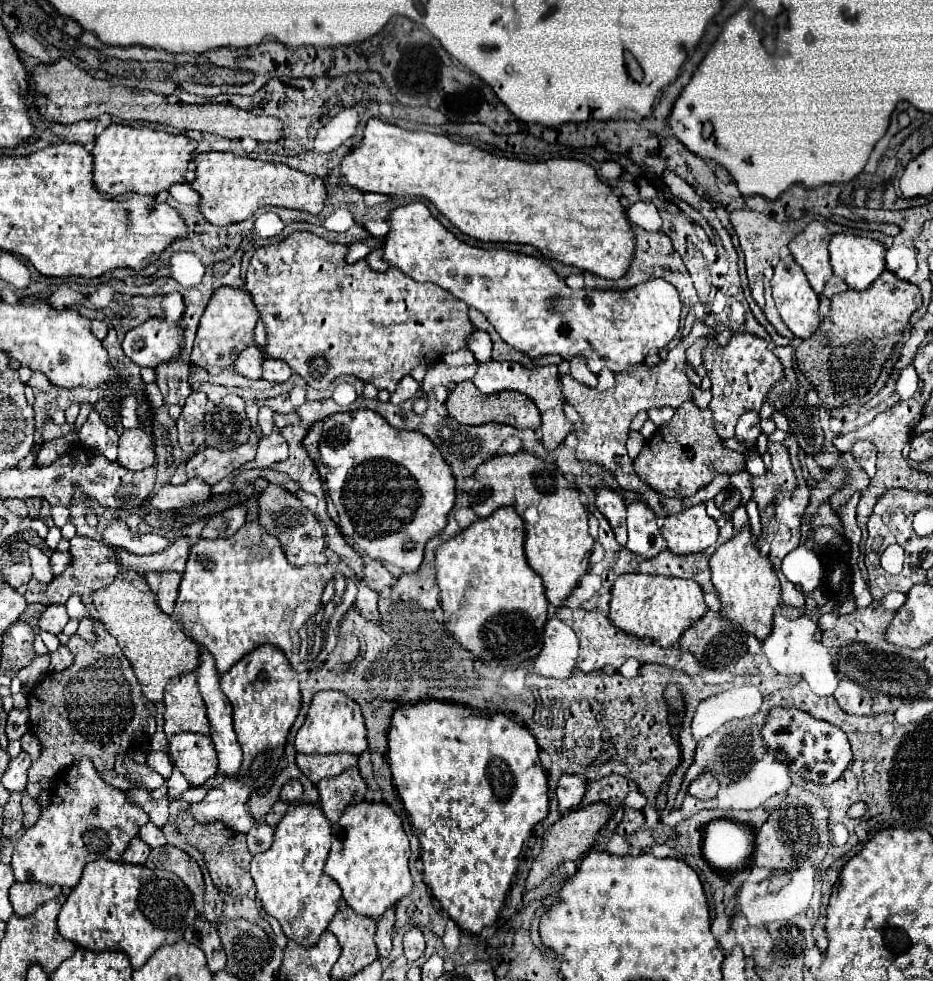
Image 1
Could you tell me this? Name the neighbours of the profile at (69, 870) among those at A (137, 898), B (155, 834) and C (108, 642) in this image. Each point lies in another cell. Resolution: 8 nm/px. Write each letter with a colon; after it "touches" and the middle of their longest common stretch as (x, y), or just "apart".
A: touches (91, 862)
B: touches (142, 827)
C: touches (79, 761)

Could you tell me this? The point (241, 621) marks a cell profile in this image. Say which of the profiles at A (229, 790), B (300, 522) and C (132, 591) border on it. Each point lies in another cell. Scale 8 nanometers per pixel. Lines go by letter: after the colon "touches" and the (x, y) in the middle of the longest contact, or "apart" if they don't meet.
A: touches (259, 646)
B: touches (283, 550)
C: touches (184, 631)

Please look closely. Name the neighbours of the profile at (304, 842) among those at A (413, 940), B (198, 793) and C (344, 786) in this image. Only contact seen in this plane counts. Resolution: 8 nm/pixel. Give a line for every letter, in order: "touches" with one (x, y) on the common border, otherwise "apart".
A: apart
B: apart
C: touches (324, 815)

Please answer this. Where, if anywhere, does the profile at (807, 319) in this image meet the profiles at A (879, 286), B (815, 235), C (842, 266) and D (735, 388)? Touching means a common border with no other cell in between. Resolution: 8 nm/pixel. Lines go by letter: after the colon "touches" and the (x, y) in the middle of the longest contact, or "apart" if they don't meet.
A: touches (814, 331)
B: touches (804, 273)
C: apart
D: apart

